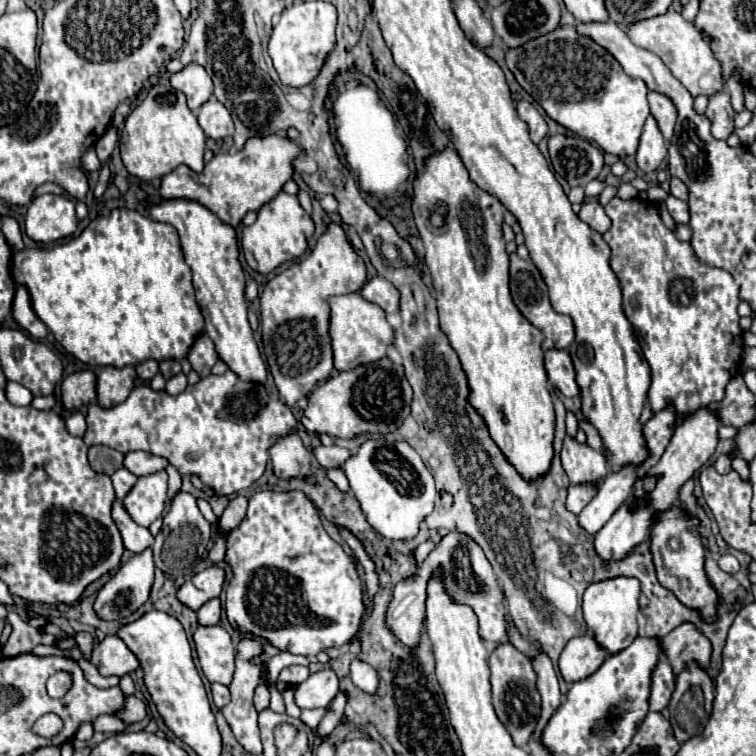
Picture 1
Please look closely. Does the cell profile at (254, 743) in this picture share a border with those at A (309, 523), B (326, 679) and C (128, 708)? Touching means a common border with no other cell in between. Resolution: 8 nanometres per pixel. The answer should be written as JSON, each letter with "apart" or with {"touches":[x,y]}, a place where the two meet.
{"A":{"touches":[252,634]},"B":"apart","C":"apart"}

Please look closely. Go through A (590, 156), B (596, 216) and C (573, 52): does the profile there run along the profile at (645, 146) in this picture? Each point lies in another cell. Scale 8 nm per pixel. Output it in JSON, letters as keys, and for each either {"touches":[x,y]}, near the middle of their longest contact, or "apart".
{"A":"apart","B":"apart","C":{"touches":[641,133]}}

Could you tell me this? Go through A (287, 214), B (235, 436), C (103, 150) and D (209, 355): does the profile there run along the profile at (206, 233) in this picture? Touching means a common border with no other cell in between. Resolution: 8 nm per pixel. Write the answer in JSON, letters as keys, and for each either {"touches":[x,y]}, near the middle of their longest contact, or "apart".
{"A":{"touches":[238,240]},"B":{"touches":[243,379]},"C":"apart","D":{"touches":[213,344]}}

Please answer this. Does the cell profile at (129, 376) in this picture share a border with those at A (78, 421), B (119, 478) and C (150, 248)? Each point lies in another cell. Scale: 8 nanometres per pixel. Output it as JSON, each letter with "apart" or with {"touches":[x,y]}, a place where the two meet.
{"A":"apart","B":"apart","C":{"touches":[116,367]}}

